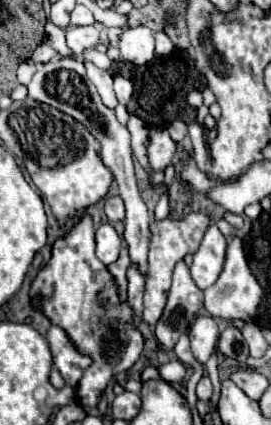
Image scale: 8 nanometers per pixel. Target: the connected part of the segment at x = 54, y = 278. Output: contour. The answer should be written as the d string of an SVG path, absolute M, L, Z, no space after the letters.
M81 215L79 221L53 243L51 259L41 267L31 285L31 297L41 297L39 307L51 325L65 329L75 347L93 357L91 367L85 369L77 385L77 401L95 407L113 375L127 371L141 357L143 337L135 327L131 307L119 301L113 277L95 257L95 229L89 215Z

